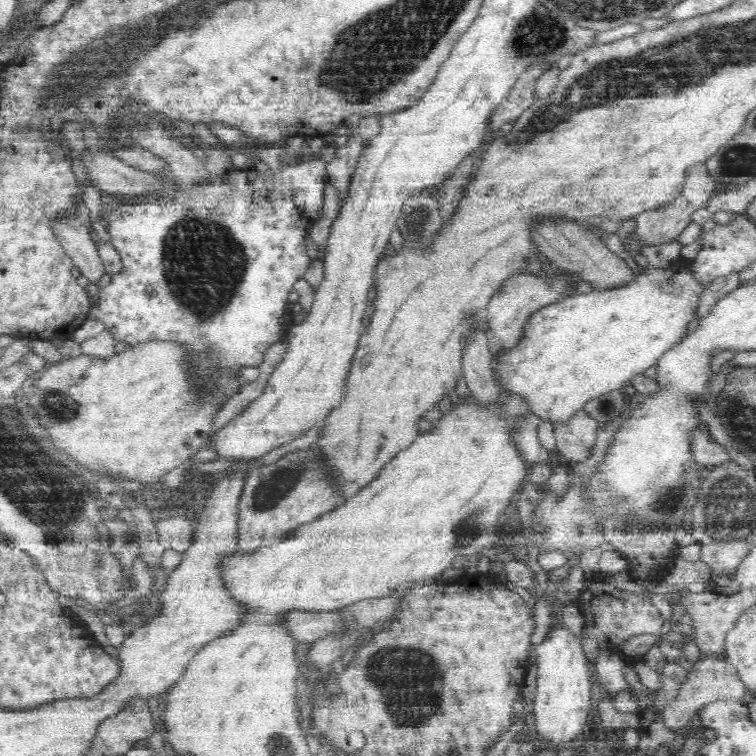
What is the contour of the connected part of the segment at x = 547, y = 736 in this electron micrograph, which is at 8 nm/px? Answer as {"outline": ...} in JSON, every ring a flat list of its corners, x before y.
{"outline":[[563,627,536,646,536,653,537,679,531,713,534,716,538,741,552,742,556,746,568,744,579,738,588,728,593,687,589,681,585,652,580,639]]}

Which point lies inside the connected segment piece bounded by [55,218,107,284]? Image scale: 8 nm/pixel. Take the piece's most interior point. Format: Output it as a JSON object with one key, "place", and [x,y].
{"place":[82,247]}

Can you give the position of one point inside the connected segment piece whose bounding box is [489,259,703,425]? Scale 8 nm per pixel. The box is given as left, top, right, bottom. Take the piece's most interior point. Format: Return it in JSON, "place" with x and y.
{"place":[587,344]}

